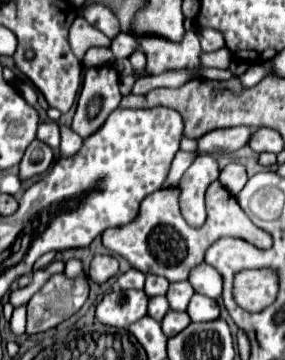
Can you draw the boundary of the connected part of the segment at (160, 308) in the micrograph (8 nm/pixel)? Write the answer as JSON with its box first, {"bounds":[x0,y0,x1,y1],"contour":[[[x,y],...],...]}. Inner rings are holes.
{"bounds":[148,296,170,322],"contour":[[[166,296],[150,298],[150,304],[148,304],[148,316],[152,316],[154,320],[160,322],[168,310],[170,310],[170,306],[168,306],[168,298],[166,298]]]}

